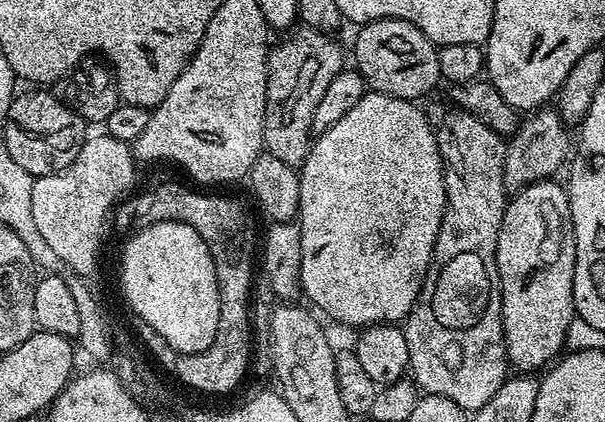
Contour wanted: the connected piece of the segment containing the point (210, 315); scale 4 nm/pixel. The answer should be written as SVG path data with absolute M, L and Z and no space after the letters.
M181 221L139 226L120 253L120 289L135 316L150 323L176 355L204 355L216 344L220 288L214 259L198 231Z

